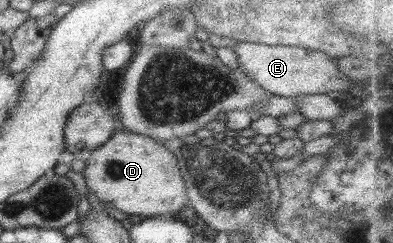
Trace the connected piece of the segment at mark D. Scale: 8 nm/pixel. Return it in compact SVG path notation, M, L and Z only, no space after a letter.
M115 128L113 134L104 144L94 150L91 150L90 156L86 161L86 166L81 173L86 183L88 193L92 193L99 202L108 202L118 211L125 213L131 219L138 218L168 218L178 213L188 203L186 187L180 177L178 165L174 155L162 147L161 142L146 136L132 133L126 129Z

